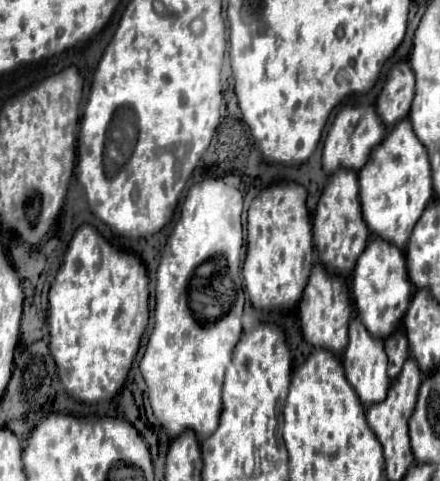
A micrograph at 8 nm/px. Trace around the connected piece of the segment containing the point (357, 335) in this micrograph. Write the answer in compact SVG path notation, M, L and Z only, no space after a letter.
M353 317L349 323L349 343L343 351L343 367L345 367L345 377L351 383L351 387L355 389L355 393L359 395L363 405L371 405L371 403L379 403L385 399L387 389L389 389L389 375L387 375L387 355L383 349L383 341L381 339L373 339L373 335L369 335L369 331L365 331L365 327L361 327L361 319Z

